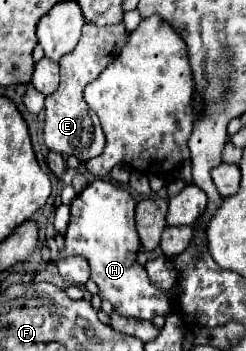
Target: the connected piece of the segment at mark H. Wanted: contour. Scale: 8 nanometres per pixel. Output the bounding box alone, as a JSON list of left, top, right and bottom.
[64,180,172,320]

